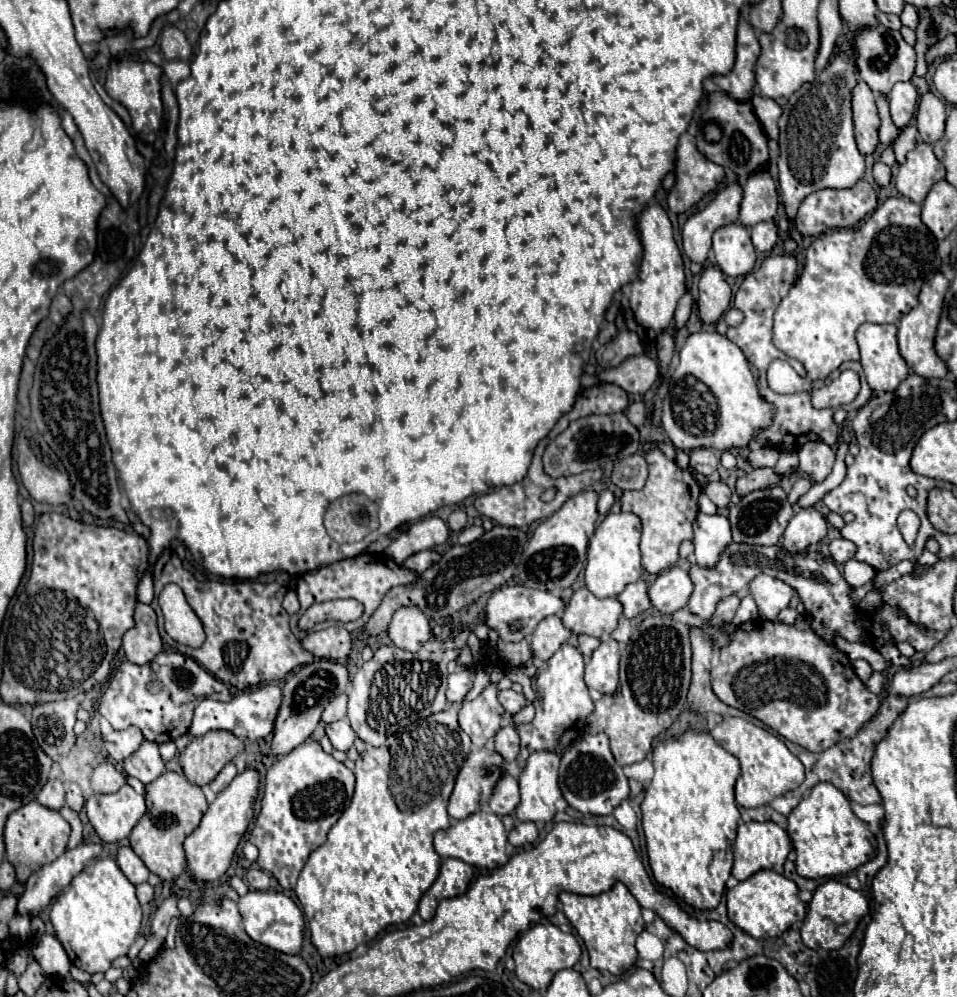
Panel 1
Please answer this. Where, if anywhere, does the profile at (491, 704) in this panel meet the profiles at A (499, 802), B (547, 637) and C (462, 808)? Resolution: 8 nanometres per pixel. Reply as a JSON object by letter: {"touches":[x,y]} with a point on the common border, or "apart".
{"A":"apart","B":"apart","C":{"touches":[482,746]}}

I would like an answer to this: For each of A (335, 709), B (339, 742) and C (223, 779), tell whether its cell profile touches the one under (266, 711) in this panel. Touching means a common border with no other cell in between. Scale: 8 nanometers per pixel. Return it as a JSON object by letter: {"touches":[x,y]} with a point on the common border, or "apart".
{"A":"apart","B":"apart","C":"apart"}

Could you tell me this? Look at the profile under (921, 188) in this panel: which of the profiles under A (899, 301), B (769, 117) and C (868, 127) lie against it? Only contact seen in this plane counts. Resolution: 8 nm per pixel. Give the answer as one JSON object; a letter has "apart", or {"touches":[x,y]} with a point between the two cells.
{"A":{"touches":[910,199]},"B":"apart","C":"apart"}

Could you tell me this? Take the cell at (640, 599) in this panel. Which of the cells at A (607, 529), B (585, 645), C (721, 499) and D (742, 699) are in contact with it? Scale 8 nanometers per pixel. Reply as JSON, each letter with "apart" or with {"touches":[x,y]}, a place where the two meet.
{"A":{"touches":[629,583]},"B":"apart","C":"apart","D":"apart"}

